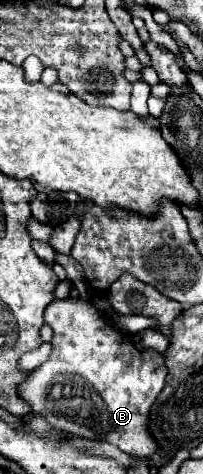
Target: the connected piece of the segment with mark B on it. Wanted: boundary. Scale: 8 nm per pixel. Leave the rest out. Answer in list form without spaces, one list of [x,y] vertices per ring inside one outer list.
[[[65,298],[51,302],[49,308],[45,308],[45,324],[49,324],[53,330],[51,356],[27,376],[21,388],[17,388],[17,394],[23,396],[31,412],[43,416],[57,430],[85,438],[101,438],[129,454],[153,454],[157,450],[157,442],[147,430],[147,416],[153,400],[165,386],[167,368],[161,352],[137,348],[105,316],[101,316],[91,302],[81,298]]]

